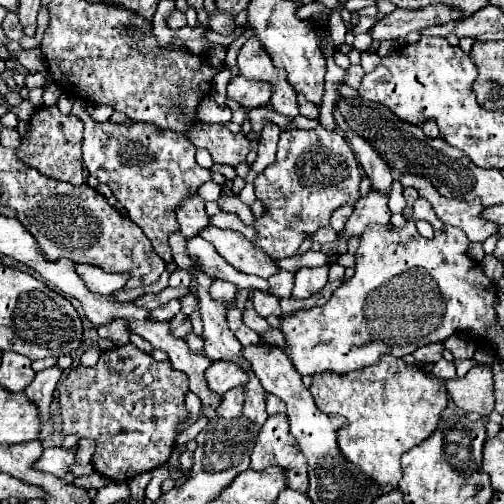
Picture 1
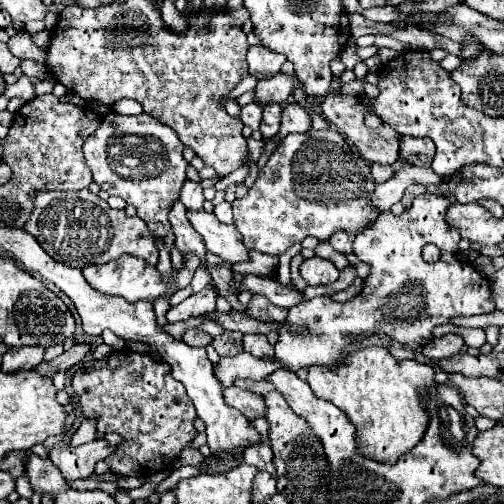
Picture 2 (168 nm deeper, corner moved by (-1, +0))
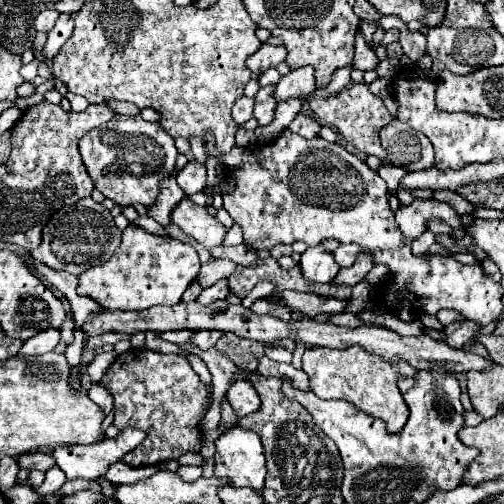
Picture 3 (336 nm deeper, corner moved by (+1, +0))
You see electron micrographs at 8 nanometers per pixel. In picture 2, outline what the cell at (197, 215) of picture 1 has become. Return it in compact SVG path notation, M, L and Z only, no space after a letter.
M185 180L183 188L181 188L181 202L185 204L185 208L193 208L193 210L201 210L203 208L203 188L199 182L193 180Z

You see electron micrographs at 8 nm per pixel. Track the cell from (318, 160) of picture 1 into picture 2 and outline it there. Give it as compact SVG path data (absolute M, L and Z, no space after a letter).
M325 130L325 138L315 132L289 134L271 154L265 168L259 172L255 184L249 188L247 196L233 202L235 226L243 234L243 242L247 248L279 256L307 236L329 240L335 232L341 230L349 234L359 234L371 228L379 216L379 212L371 202L373 190L375 190L375 180L371 176L369 162L353 154L351 146L339 132Z

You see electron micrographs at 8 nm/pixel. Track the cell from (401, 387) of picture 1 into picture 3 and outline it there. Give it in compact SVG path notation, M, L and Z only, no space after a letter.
M351 346L347 350L331 350L331 348L307 348L303 354L303 370L309 376L309 388L319 398L341 398L351 402L355 408L363 410L373 418L381 418L387 424L387 432L397 434L409 420L409 408L399 392L397 380L411 378L417 374L405 362L387 362L379 356L367 354L359 346Z

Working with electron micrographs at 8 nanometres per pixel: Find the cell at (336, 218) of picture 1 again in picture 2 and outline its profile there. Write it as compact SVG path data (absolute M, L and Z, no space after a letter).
M335 232L329 242L341 254L351 254L353 252L353 236L349 236L347 232Z

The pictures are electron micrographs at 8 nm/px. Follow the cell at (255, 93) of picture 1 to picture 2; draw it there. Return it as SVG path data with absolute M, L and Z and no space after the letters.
M275 74L273 78L259 80L255 88L255 102L259 104L269 104L269 102L287 102L289 96L301 88L301 82L297 76L287 76L287 74Z

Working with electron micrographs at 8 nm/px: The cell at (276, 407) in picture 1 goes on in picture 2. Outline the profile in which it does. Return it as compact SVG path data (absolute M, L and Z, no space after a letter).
M235 380L235 384L241 386L241 388L247 388L251 392L257 392L261 396L265 396L267 392L273 390L273 384L267 382L267 380L259 380L259 382L253 382L253 380Z

